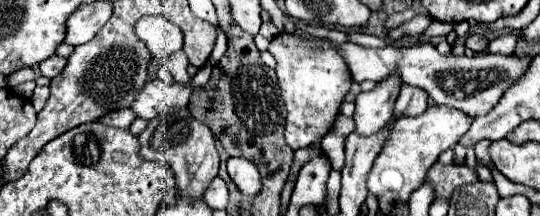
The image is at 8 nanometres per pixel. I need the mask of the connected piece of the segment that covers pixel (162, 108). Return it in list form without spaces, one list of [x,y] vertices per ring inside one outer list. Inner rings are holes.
[[[207,62],[189,84],[179,84],[179,82],[165,84],[161,80],[149,80],[137,92],[137,98],[133,100],[131,110],[139,118],[153,120],[159,114],[169,112],[171,108],[179,108],[179,104],[189,102],[189,96],[197,86],[203,86],[211,78],[211,70],[213,70],[213,66]]]

